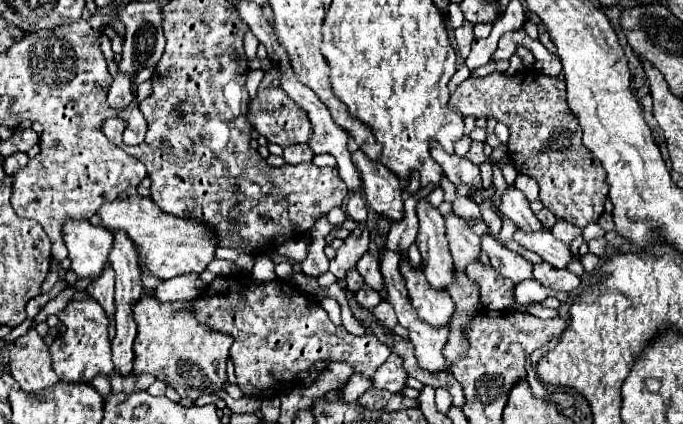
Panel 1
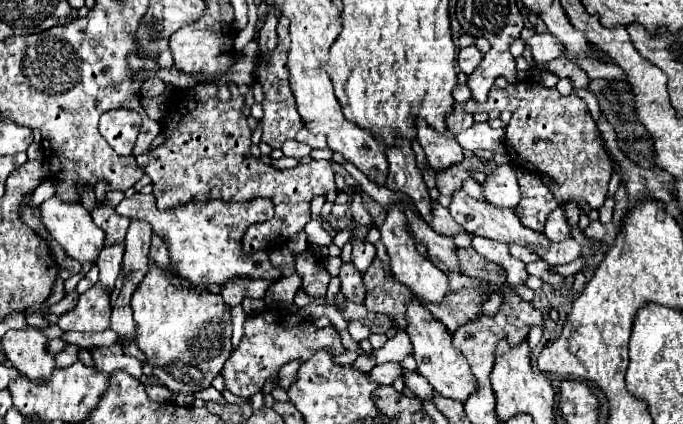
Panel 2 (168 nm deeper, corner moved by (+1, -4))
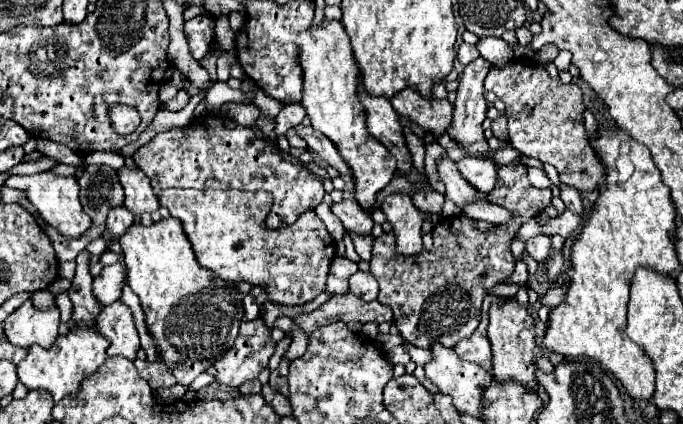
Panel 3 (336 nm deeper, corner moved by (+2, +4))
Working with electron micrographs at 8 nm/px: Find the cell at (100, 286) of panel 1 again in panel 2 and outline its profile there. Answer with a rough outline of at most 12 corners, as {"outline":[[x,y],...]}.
{"outline":[[125,242],[103,246],[97,258],[99,282],[113,290]]}

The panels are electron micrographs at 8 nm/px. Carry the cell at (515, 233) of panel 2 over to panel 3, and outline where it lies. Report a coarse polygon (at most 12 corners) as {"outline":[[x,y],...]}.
{"outline":[[450,158],[438,160],[446,198],[458,212],[474,200],[488,200],[456,172]]}

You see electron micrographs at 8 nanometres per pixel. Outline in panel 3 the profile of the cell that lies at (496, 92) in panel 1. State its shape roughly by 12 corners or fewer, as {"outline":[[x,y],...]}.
{"outline":[[512,60],[484,90],[506,104],[508,138],[578,192],[606,172],[576,84]]}

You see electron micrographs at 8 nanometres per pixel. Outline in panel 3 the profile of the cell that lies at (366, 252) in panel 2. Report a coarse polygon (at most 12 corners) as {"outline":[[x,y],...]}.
{"outline":[[356,200],[332,206],[344,228],[358,236],[370,236],[372,218]]}

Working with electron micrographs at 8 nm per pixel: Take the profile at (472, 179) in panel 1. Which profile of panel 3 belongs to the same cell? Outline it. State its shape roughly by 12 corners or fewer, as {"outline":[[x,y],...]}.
{"outline":[[408,88],[390,100],[434,138],[452,124],[448,100],[424,100]]}

